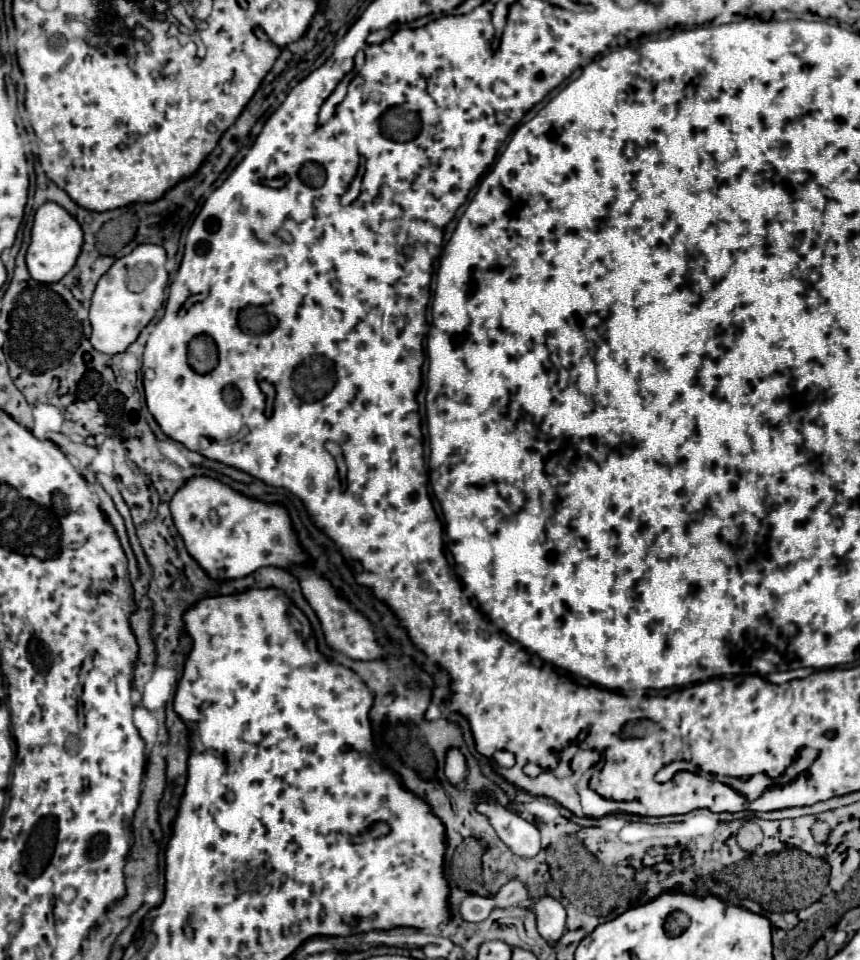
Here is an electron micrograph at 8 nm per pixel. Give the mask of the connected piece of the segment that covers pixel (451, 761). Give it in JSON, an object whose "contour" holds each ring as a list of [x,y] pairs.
{"contour":[[[450,750],[450,754],[446,754],[446,778],[452,784],[462,782],[462,774],[466,774],[466,760],[460,754],[460,750]]]}

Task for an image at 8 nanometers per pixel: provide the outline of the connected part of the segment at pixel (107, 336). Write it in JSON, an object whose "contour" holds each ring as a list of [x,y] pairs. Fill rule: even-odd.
{"contour":[[[156,244],[136,246],[128,256],[116,260],[112,268],[100,278],[90,306],[92,336],[90,342],[98,352],[118,354],[124,352],[156,316],[164,304],[164,288],[168,284],[166,250]]]}

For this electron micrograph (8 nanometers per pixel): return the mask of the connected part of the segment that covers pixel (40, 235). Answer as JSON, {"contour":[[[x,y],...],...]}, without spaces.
{"contour":[[[46,202],[36,210],[34,216],[34,226],[32,226],[32,236],[30,236],[30,246],[26,252],[26,266],[30,276],[36,282],[58,282],[62,280],[74,266],[78,254],[82,248],[82,228],[78,222],[62,210],[56,202]]]}

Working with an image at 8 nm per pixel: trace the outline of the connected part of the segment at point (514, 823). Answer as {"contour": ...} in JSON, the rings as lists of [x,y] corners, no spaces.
{"contour":[[[482,798],[482,802],[478,802],[478,810],[490,818],[500,840],[516,856],[534,858],[540,852],[540,832],[534,824],[526,822],[520,816],[514,816],[514,812],[502,808],[490,798]]]}

